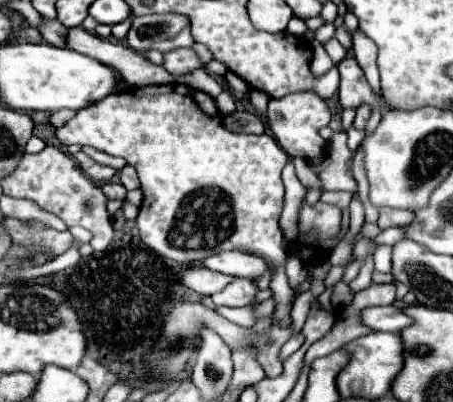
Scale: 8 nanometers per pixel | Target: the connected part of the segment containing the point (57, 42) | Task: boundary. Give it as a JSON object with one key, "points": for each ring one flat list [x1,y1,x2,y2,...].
{"points":[[46,22,42,24,40,28,40,34,44,36,44,40,52,46,66,46,66,34,68,34,68,28,62,26,60,22]]}

